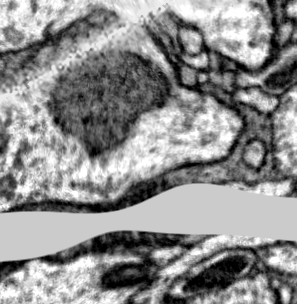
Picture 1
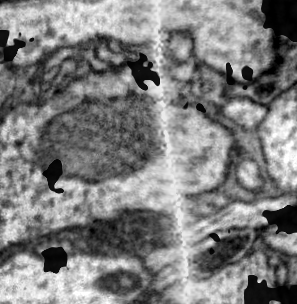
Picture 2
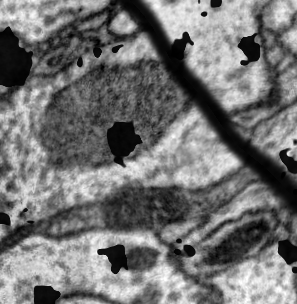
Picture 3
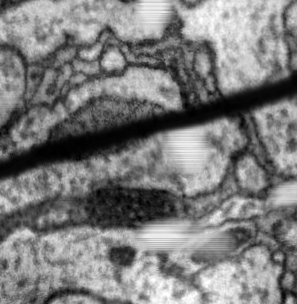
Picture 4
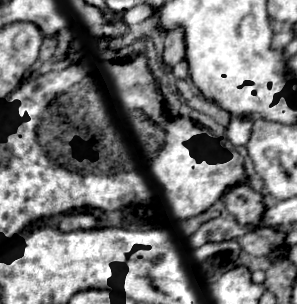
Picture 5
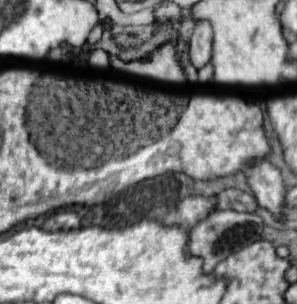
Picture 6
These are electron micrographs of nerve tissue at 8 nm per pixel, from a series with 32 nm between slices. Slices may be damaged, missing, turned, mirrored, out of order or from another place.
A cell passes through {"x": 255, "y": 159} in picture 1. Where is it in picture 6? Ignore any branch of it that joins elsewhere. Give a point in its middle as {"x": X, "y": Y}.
{"x": 267, "y": 185}

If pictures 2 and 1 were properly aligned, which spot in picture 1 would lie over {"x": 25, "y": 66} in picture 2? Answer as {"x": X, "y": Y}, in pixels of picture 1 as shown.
{"x": 14, "y": 51}

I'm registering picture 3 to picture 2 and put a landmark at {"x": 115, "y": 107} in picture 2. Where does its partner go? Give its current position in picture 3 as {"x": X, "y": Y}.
{"x": 119, "y": 86}

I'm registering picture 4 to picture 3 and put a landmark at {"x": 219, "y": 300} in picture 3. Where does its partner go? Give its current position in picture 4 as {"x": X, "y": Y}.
{"x": 198, "y": 301}

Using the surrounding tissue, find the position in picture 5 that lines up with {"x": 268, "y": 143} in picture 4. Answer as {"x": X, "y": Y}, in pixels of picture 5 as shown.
{"x": 261, "y": 174}

